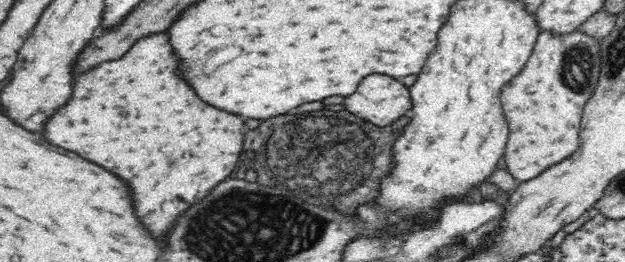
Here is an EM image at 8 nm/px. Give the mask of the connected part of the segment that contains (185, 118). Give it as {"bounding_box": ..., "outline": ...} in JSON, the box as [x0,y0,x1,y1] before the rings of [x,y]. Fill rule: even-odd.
{"bounding_box":[44,34,242,244],"outline":[[[168,34],[142,38],[124,58],[104,62],[88,74],[78,76],[72,100],[66,106],[60,106],[44,126],[46,140],[104,166],[128,182],[136,216],[160,244],[164,244],[166,234],[172,230],[172,224],[182,210],[188,210],[192,204],[206,198],[210,190],[232,174],[242,150],[242,118],[202,102],[192,88],[178,78],[176,68],[178,62],[168,46]]]}

